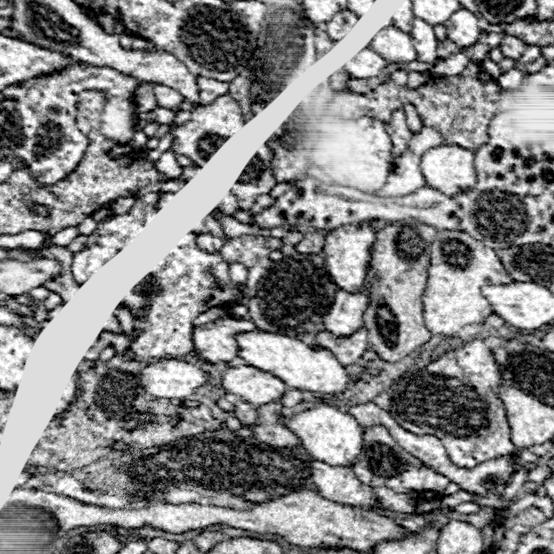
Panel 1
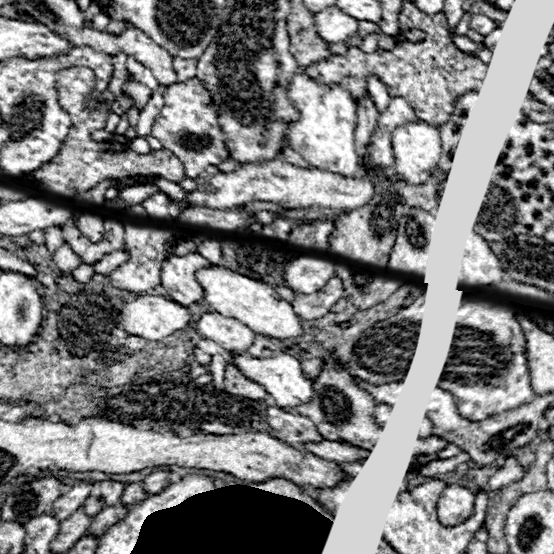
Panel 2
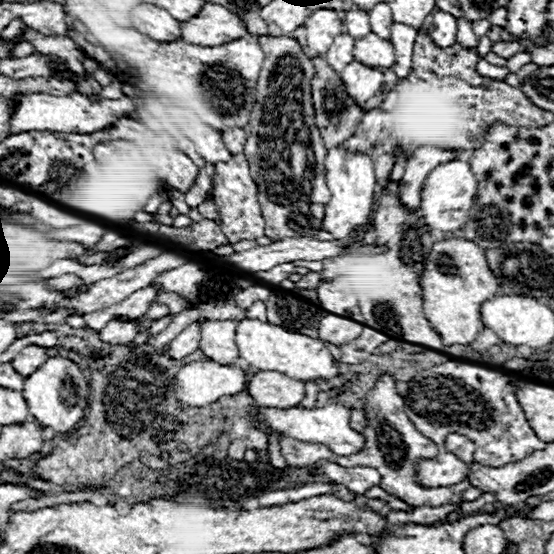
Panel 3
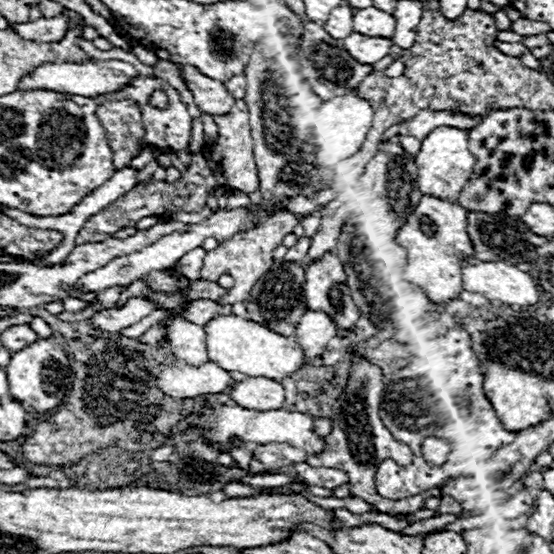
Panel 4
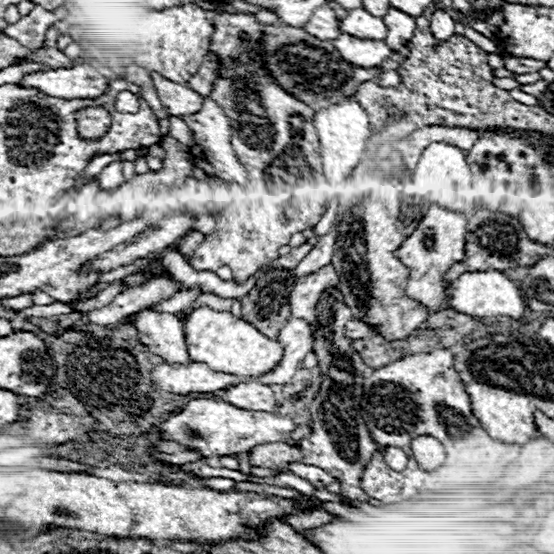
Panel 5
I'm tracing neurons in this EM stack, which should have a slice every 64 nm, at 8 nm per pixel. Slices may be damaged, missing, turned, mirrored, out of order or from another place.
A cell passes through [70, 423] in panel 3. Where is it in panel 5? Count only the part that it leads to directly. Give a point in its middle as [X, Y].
[21, 364]

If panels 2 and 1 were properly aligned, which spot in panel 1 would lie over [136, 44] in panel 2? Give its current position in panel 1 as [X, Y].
[165, 65]

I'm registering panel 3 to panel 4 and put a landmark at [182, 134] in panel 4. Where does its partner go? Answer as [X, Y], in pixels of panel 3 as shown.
[187, 184]

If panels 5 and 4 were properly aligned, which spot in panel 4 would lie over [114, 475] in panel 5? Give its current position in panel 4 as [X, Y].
[115, 491]

